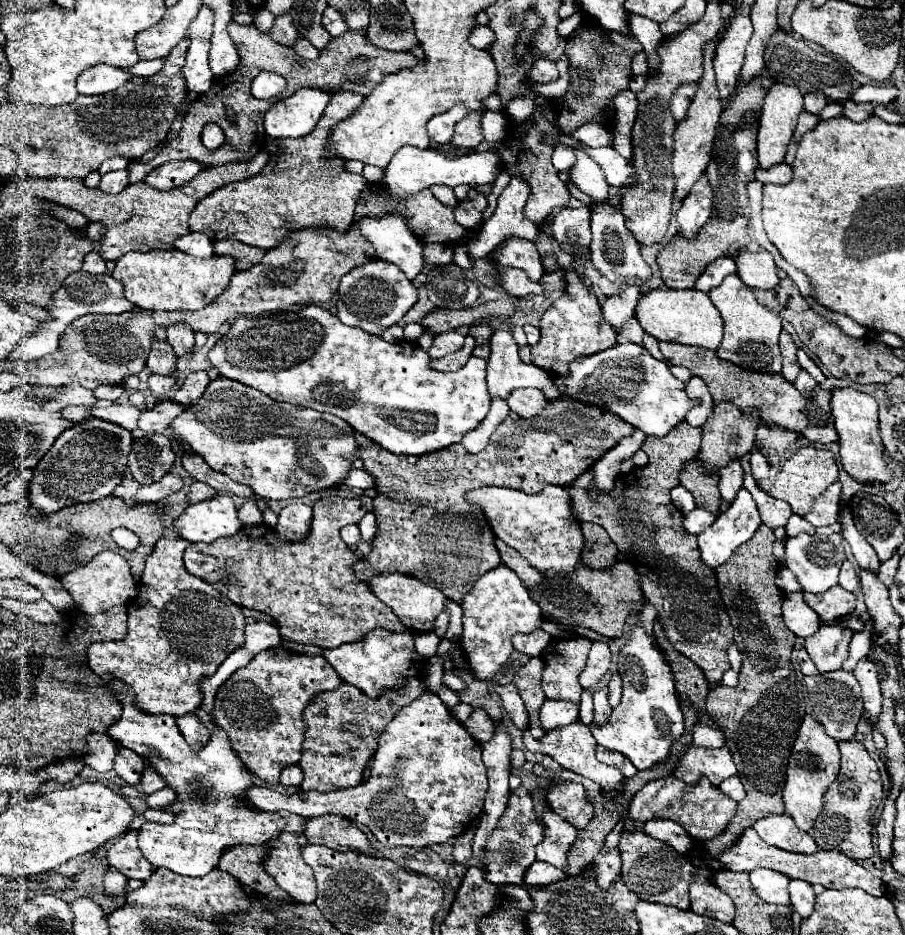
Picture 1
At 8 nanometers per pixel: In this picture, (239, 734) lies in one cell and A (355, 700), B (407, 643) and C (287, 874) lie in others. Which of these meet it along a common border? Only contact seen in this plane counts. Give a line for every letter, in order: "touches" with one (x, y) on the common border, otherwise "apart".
A: touches (303, 720)
B: touches (332, 666)
C: apart

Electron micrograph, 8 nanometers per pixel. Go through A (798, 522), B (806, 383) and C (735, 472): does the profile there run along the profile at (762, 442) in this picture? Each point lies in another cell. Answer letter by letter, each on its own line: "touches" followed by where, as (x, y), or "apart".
A: apart
B: apart
C: apart

